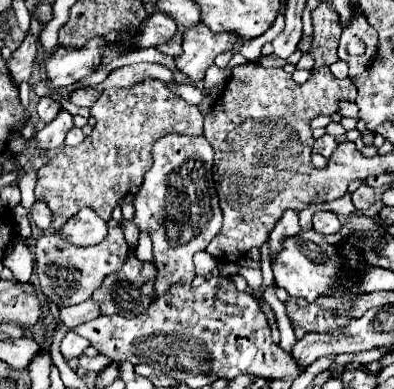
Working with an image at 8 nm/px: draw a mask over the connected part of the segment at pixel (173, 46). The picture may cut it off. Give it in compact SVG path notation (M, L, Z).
M177 31L174 35L173 39L170 39L165 43L165 45L159 45L157 47L161 53L165 53L165 55L169 55L169 57L176 57L182 54L182 33Z

